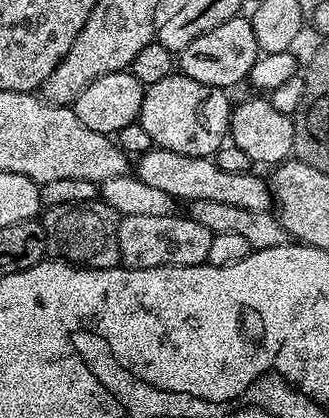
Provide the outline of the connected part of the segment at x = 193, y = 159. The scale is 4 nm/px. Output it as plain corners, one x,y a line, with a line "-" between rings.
157,148
139,154
136,158
136,176
144,180
144,184
160,192
168,192
168,196
176,200
182,201
183,198
186,204
196,200
216,200
216,204
233,204
236,208
248,208
252,212
270,210
272,199
267,179
257,178
256,174
224,172
224,168
214,163
213,157
184,156
180,152

